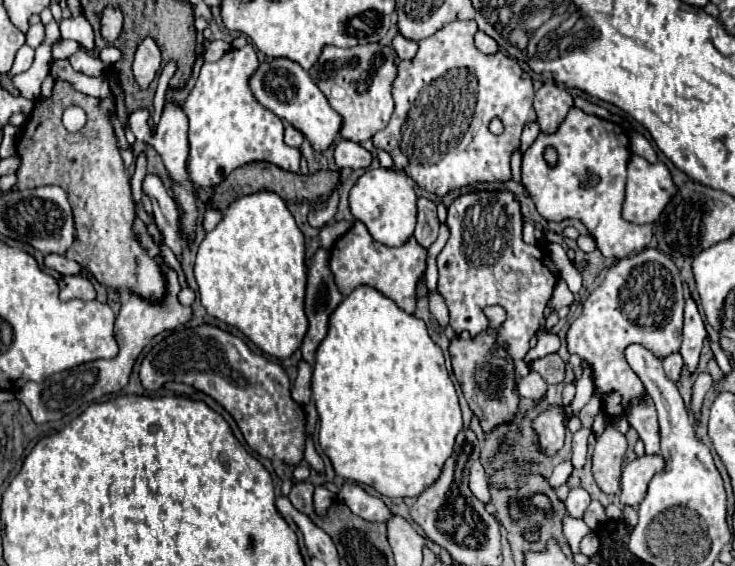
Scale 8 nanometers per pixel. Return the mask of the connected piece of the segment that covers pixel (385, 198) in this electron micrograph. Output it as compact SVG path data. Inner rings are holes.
M385 168L365 172L359 178L359 182L353 186L349 204L355 220L365 224L369 234L377 242L395 248L395 246L403 246L413 236L415 216L417 216L417 196L413 190L413 182L407 178L407 174Z

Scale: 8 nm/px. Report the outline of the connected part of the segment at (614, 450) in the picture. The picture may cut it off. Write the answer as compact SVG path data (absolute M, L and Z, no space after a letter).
M607 428L595 444L593 452L593 476L597 486L605 494L619 494L621 490L621 468L627 450L627 440L615 428Z

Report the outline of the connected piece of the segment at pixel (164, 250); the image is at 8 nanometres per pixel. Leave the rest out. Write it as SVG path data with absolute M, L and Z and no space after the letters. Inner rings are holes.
M164 243L160 245L159 250L160 253L162 253L160 254L160 257L163 261L165 261L165 264L170 268L175 269L175 271L177 272L180 284L182 286L187 285L186 278L181 268L181 263L176 258L174 253Z

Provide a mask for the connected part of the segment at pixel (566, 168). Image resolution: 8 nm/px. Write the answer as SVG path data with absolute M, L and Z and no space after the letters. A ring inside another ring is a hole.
M571 108L567 118L559 124L557 132L545 134L539 132L537 140L529 146L529 150L523 154L523 166L521 166L521 182L531 194L531 200L537 206L537 212L549 220L549 222L561 222L567 218L581 220L583 226L589 230L589 234L595 238L597 248L603 252L607 258L627 258L629 254L635 254L643 248L649 246L653 238L653 226L651 224L631 224L621 218L621 202L625 196L625 170L627 170L627 160L631 156L629 150L629 136L627 132L609 120L585 114L579 108ZM547 144L553 144L559 150L559 162L555 168L549 168L543 160L543 148Z

